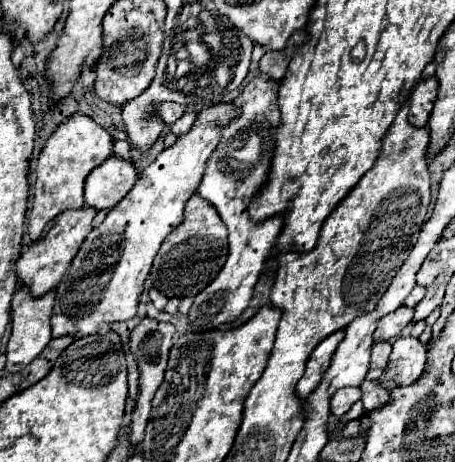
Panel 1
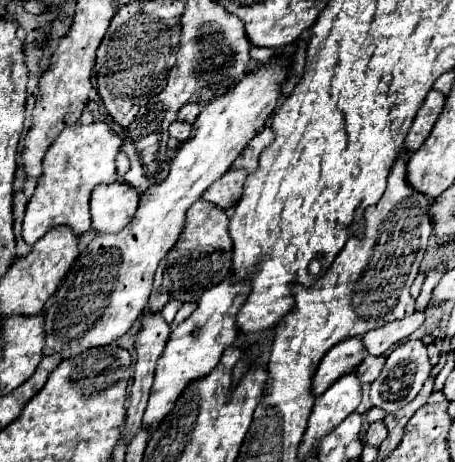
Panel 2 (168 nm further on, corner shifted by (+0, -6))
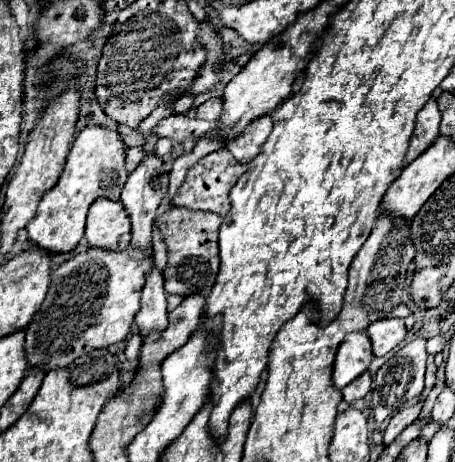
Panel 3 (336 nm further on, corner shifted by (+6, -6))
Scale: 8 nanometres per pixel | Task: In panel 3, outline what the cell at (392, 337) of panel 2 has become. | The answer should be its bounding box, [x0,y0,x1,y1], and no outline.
[366,318,406,356]

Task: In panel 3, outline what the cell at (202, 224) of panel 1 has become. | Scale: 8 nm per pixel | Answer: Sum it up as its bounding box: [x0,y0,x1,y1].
[154,206,222,296]

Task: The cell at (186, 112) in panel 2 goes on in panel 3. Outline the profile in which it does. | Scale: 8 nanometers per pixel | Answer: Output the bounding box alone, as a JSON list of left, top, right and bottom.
[196,98,222,120]

